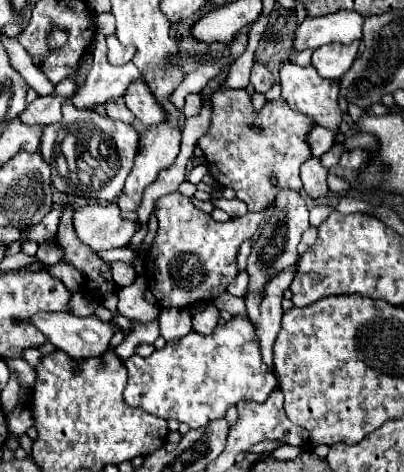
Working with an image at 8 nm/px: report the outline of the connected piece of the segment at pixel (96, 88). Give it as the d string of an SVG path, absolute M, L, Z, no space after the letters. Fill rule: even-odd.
M102 33L94 36L92 53L92 69L86 77L86 83L72 97L72 103L76 107L92 109L96 103L106 103L108 99L122 97L132 79L144 81L144 75L140 75L134 63L126 63L122 67L108 63L106 36Z

